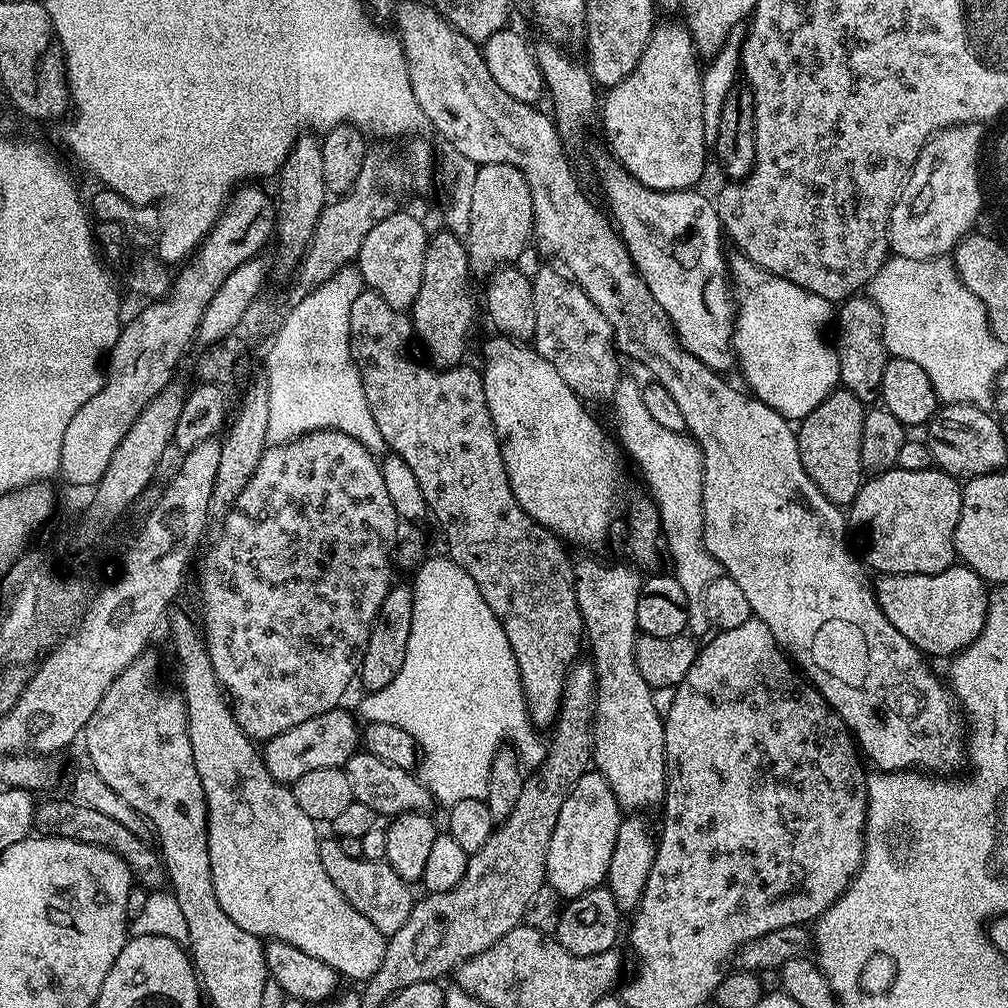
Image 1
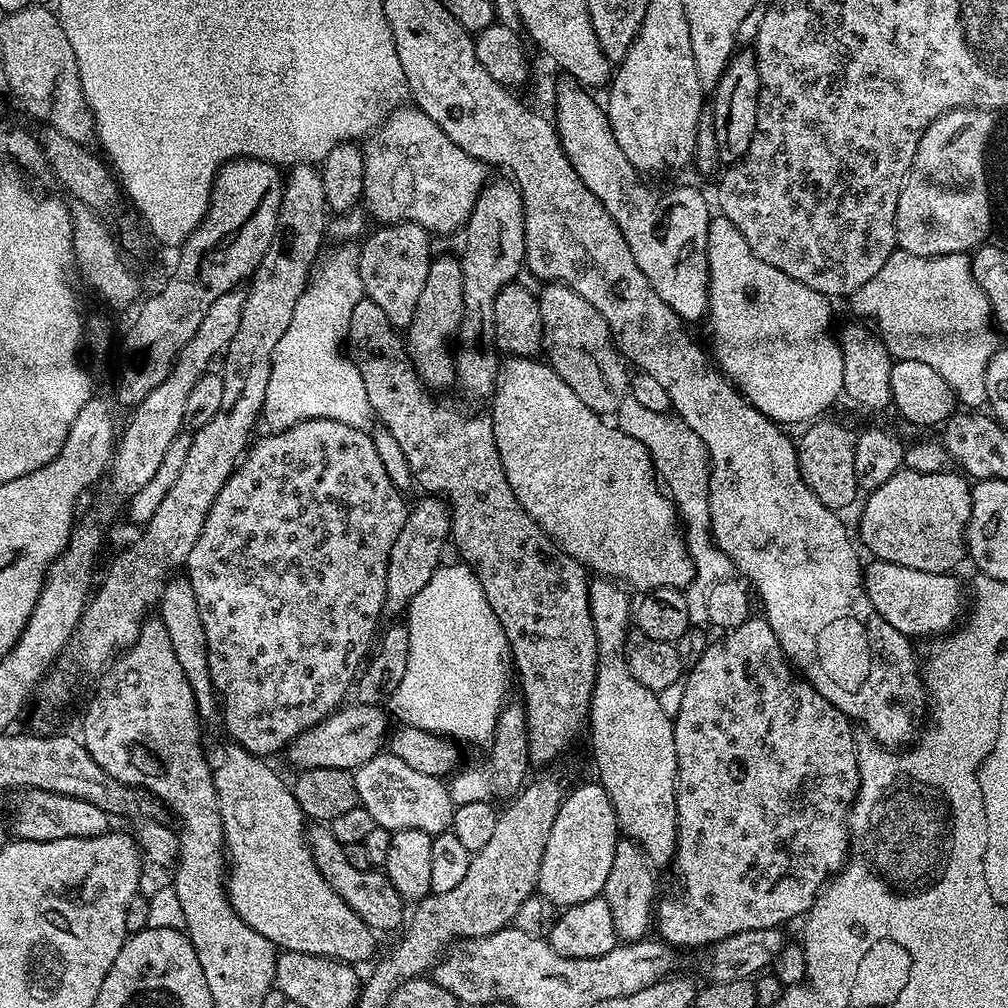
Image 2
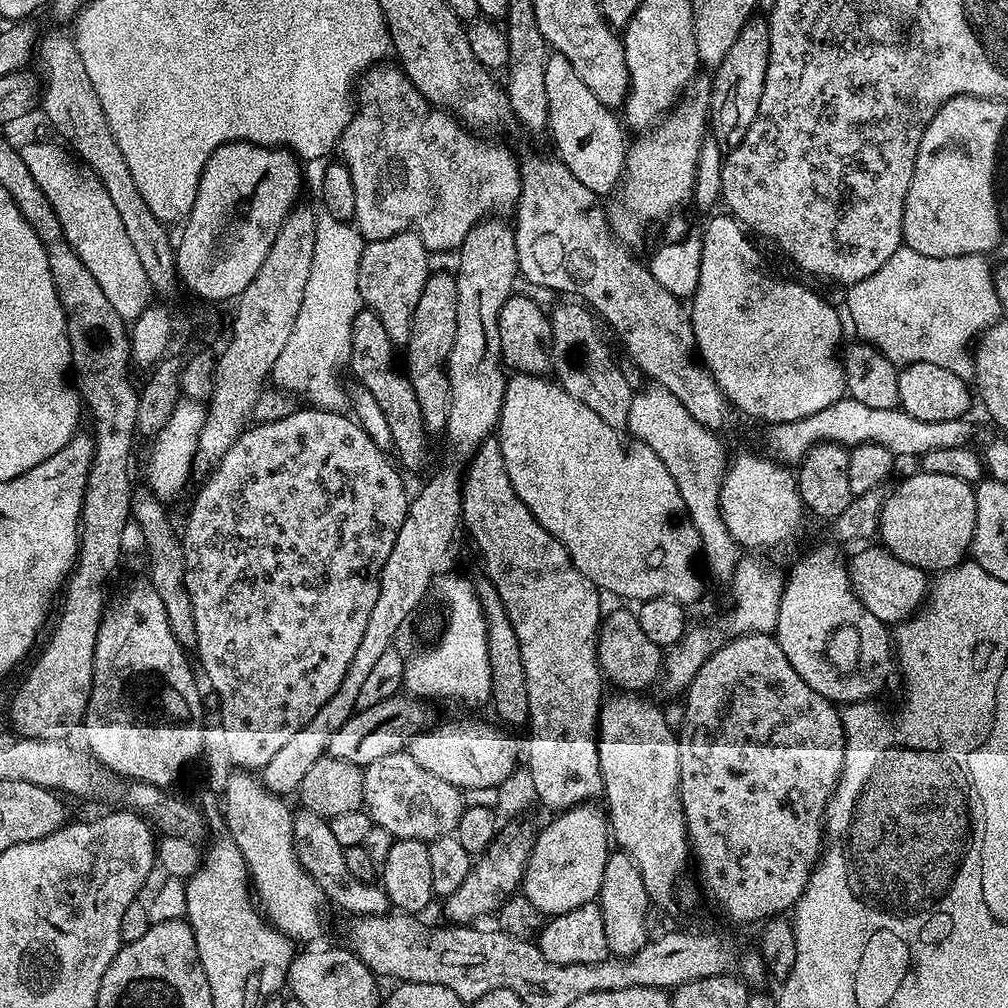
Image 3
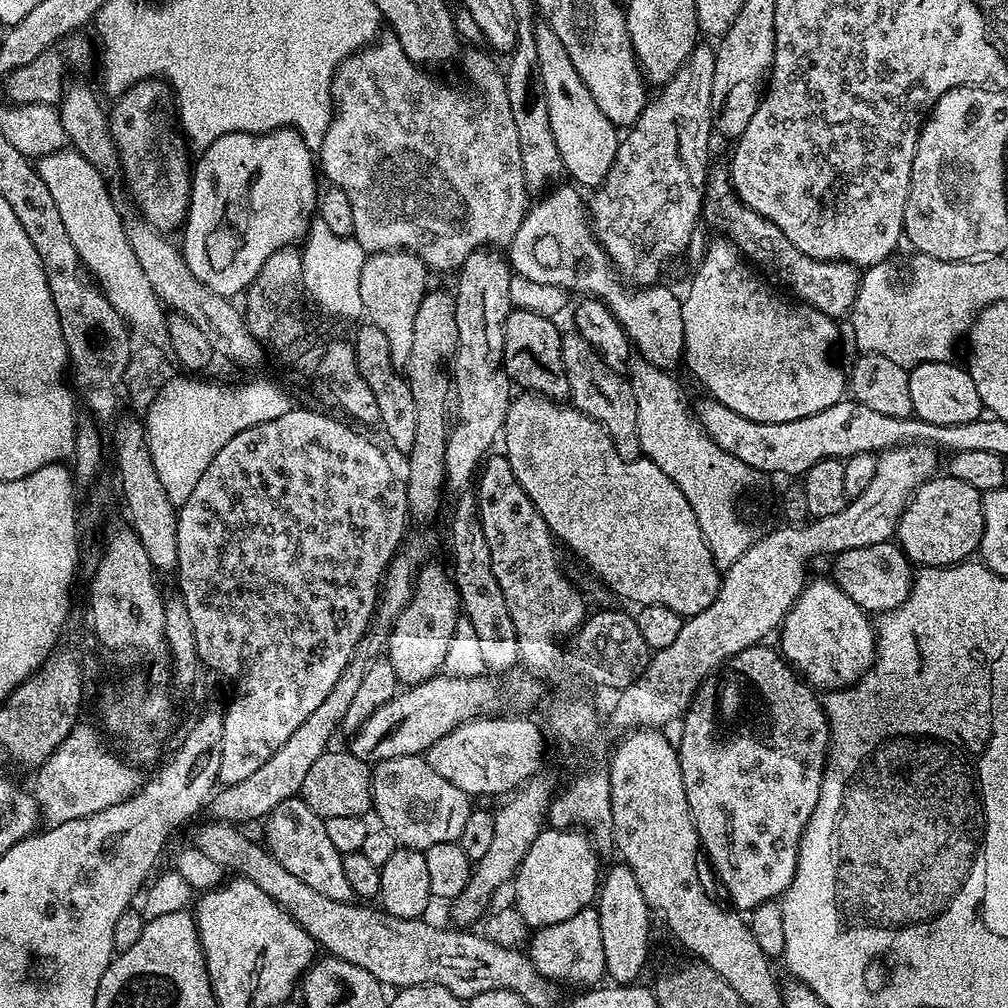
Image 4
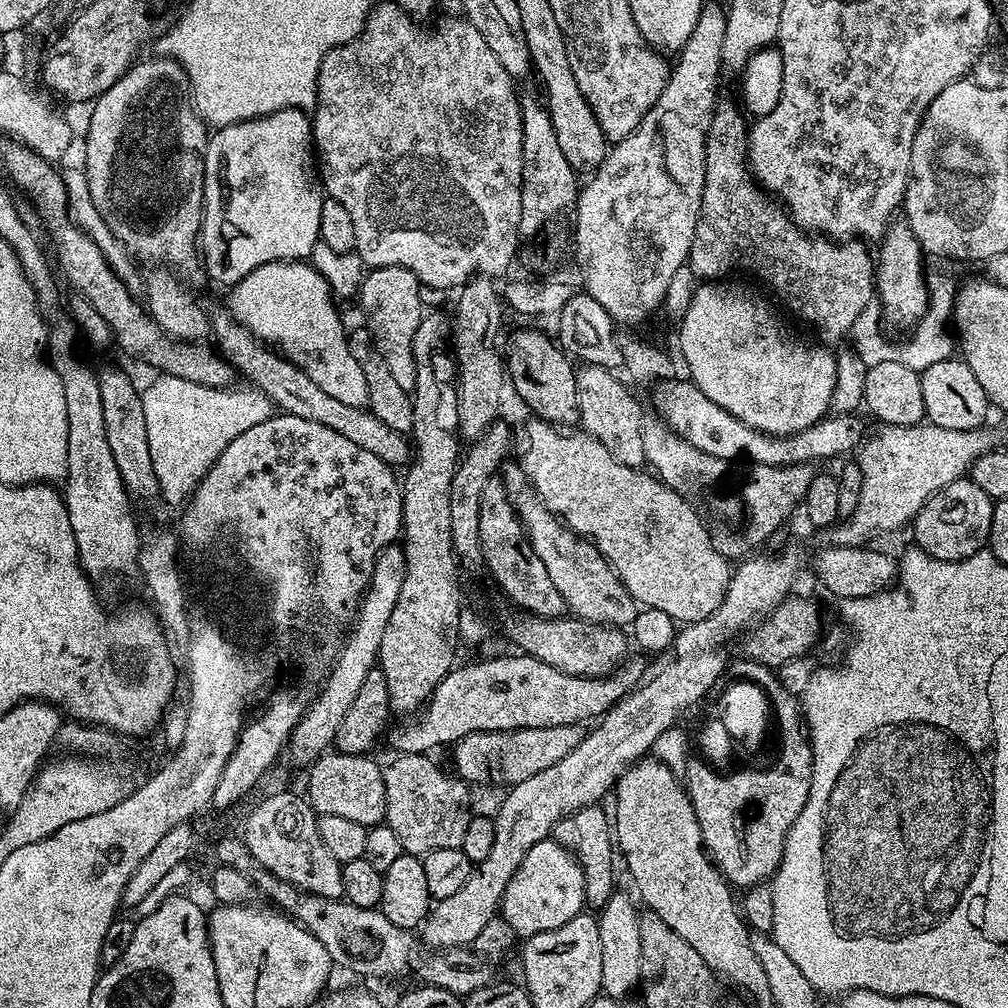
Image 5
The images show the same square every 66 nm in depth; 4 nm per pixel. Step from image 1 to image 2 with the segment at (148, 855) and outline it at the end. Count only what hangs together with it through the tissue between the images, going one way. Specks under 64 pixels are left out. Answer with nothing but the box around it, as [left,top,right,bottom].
[12,788,110,842]

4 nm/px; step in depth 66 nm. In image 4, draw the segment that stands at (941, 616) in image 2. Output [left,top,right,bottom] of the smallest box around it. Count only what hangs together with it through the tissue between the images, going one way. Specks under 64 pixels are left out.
[830,540,914,614]

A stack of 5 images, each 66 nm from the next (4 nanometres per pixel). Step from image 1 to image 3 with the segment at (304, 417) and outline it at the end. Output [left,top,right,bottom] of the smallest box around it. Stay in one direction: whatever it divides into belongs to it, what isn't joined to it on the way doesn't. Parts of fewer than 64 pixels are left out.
[270,220,366,410]

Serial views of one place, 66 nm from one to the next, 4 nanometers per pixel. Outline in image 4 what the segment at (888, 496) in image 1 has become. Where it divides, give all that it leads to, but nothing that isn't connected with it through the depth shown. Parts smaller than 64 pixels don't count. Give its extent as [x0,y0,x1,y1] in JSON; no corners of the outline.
[895,474,984,568]

